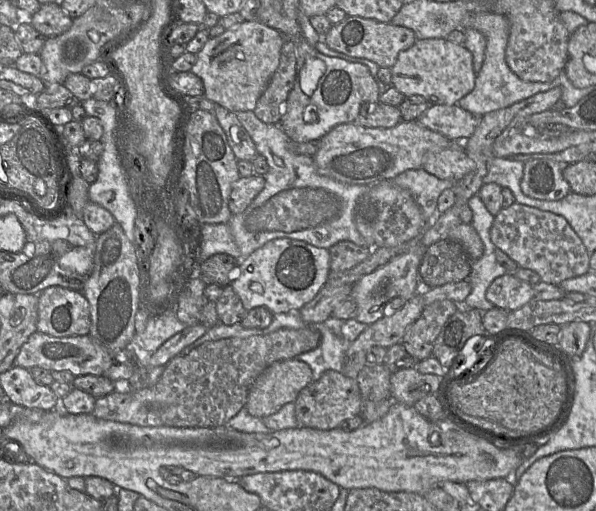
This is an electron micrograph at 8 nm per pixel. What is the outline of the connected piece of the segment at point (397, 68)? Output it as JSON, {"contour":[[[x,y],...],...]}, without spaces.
{"contour":[[[446,38],[417,39],[413,46],[401,51],[391,67],[392,86],[406,98],[421,95],[428,104],[454,105],[475,86],[473,55],[464,46]]]}

